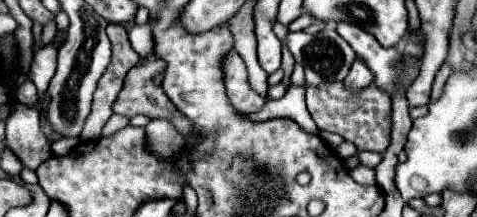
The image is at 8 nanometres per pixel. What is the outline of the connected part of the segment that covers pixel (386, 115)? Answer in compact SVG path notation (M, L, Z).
M331 82L323 86L307 86L306 106L319 130L341 134L345 140L353 142L357 150L385 152L391 138L391 98L377 86L367 86L363 90L347 90L343 82Z

